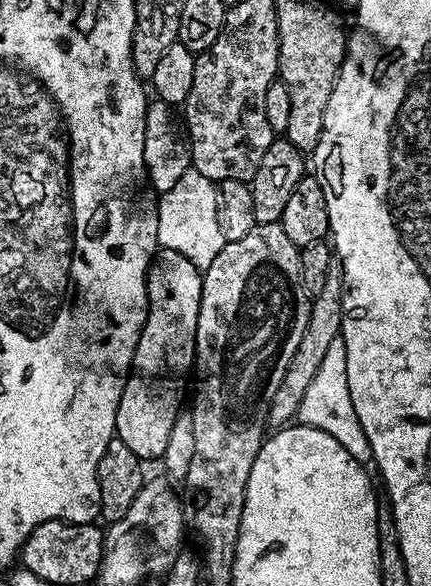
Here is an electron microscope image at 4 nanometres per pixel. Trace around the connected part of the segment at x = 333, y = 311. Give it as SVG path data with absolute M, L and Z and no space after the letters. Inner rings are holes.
M333 258L330 262L330 271L326 278L326 285L317 293L311 304L306 324L303 331L302 340L294 352L294 357L290 360L286 375L282 384L278 386L278 391L274 394L268 411L268 421L271 427L285 427L289 425L298 415L302 397L314 380L314 375L318 372L318 366L322 364L323 355L326 354L327 347L331 342L339 339L341 330L341 294L343 292L343 276L339 260Z

